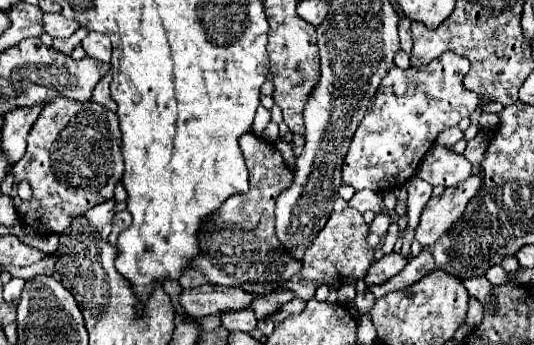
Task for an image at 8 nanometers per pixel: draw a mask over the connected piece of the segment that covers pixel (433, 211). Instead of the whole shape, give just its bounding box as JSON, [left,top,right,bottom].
[416,173,482,247]

